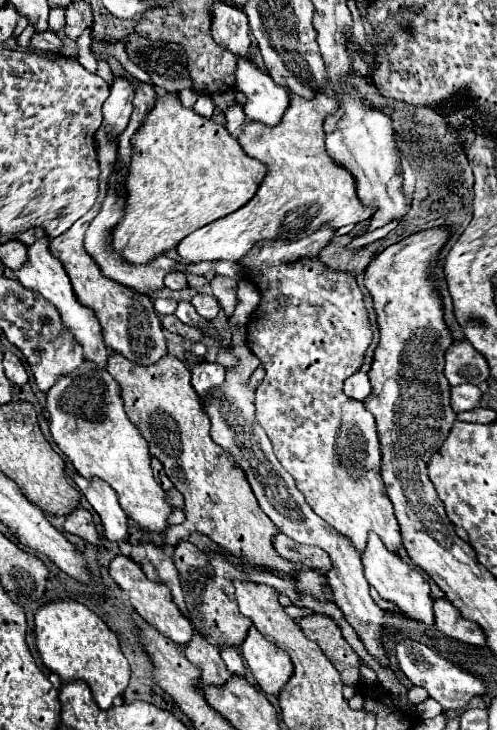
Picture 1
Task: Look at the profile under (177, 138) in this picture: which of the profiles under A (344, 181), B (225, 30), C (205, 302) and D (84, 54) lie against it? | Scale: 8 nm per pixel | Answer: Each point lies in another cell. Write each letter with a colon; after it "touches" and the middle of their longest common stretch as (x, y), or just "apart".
A: touches (242, 205)
B: apart
C: apart
D: apart

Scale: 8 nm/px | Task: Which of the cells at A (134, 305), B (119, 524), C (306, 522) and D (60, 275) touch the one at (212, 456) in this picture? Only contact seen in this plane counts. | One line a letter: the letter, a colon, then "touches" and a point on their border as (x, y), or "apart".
A: touches (136, 361)
B: apart
C: touches (239, 465)
D: touches (107, 360)

